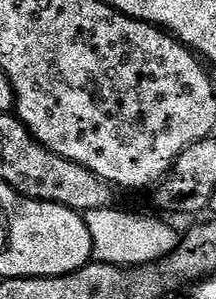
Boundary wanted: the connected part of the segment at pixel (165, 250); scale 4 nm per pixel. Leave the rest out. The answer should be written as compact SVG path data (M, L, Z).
M118 206L101 208L85 213L88 232L92 234L93 259L100 264L115 264L121 268L140 268L143 264L157 264L176 250L180 239L170 224L154 216L137 216L134 212L121 212Z

